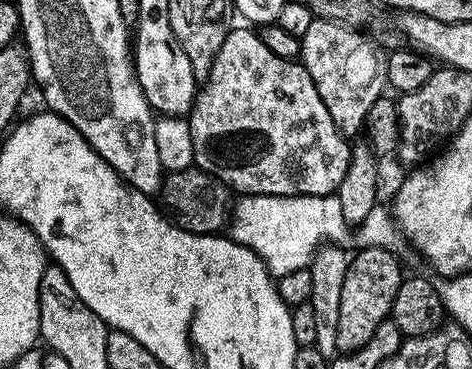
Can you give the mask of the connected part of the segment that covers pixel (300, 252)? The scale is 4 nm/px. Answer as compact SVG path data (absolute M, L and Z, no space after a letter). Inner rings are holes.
M240 195L234 201L229 217L229 235L241 246L253 250L263 260L272 277L291 276L308 267L324 242L335 242L339 231L346 229L346 220L340 216L341 204L334 196L249 196Z

